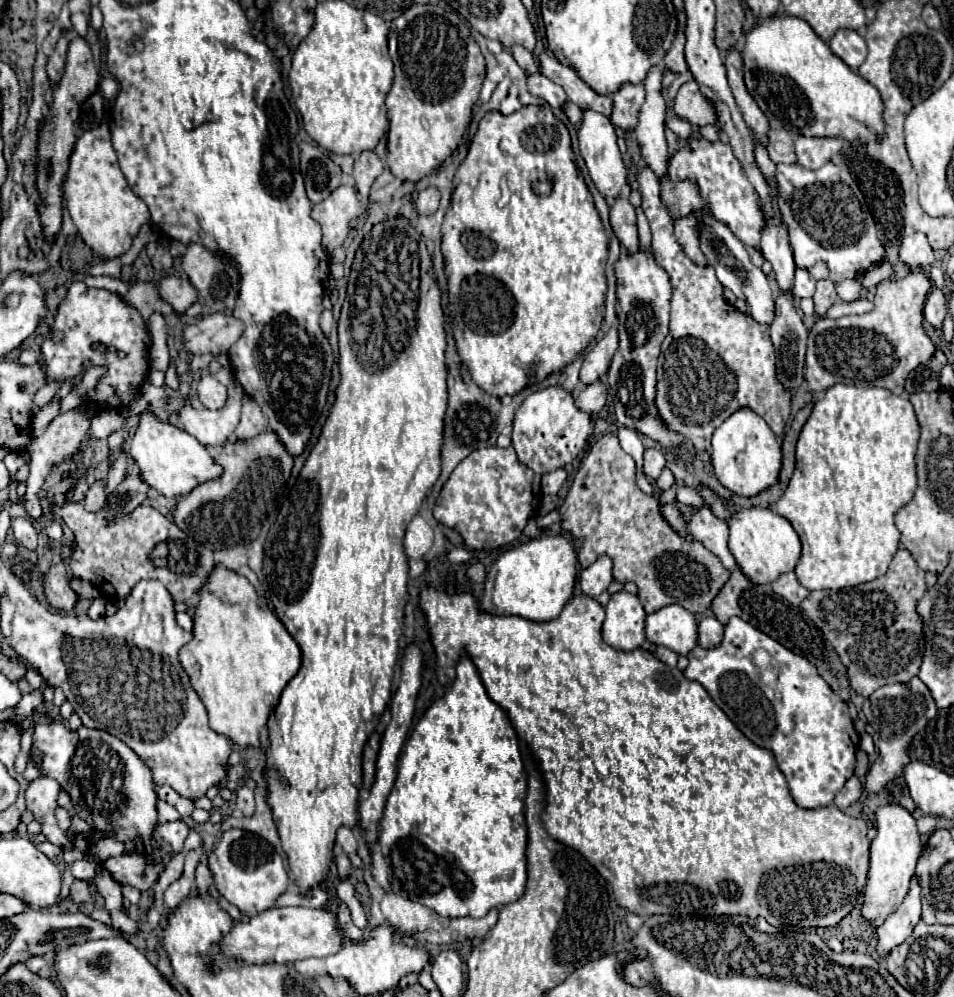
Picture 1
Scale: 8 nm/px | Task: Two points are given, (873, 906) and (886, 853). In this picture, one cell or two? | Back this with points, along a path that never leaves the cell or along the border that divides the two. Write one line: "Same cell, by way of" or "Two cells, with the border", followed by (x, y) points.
Same cell, by way of (876, 880)

